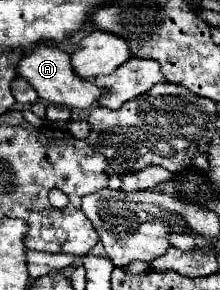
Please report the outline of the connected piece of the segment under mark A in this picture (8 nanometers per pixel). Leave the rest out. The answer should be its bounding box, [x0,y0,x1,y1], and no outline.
[16,44,102,108]

